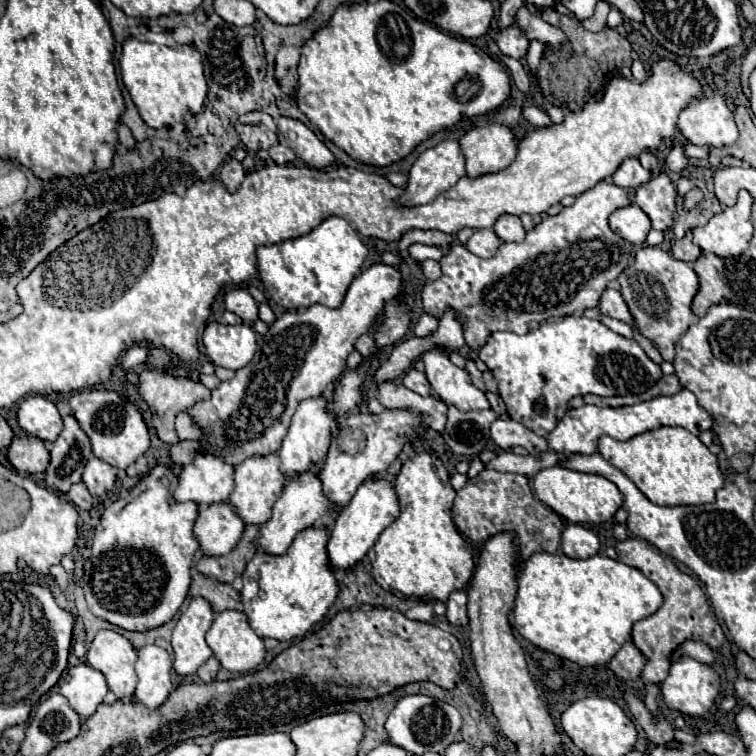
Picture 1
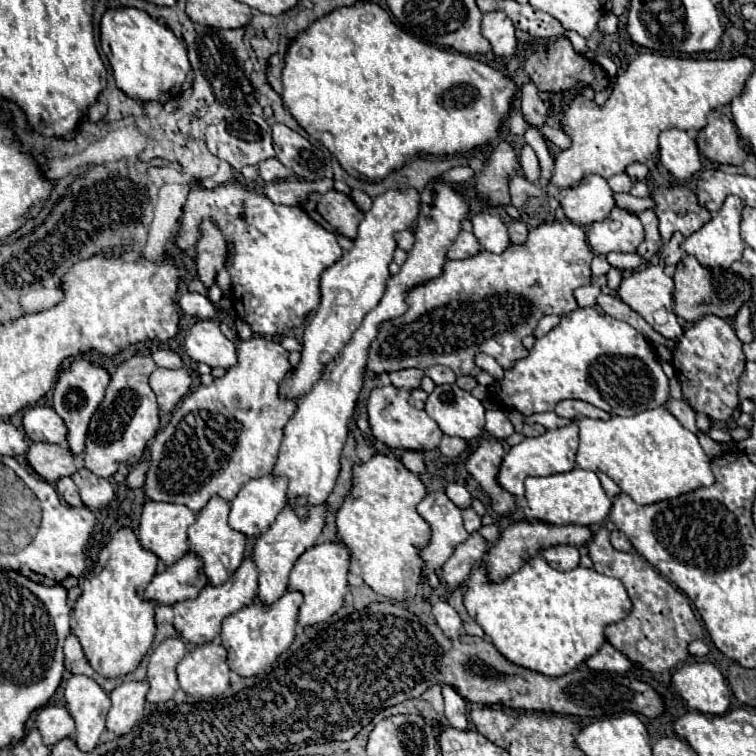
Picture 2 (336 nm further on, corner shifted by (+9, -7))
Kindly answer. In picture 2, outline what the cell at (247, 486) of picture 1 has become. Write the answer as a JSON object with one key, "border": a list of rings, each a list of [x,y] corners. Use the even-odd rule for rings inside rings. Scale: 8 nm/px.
{"border":[[[211,497],[211,501],[205,505],[205,509],[197,515],[195,523],[187,529],[187,541],[189,541],[189,553],[197,555],[203,563],[203,573],[209,579],[209,585],[223,585],[231,573],[241,565],[245,557],[245,535],[233,531],[227,525],[229,517],[229,503],[221,497]]]}

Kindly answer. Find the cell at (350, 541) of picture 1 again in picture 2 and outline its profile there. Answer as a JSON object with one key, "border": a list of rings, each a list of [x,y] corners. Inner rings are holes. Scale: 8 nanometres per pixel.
{"border":[[[325,543],[311,547],[297,559],[289,575],[289,589],[303,593],[303,603],[297,619],[301,627],[315,627],[327,621],[343,605],[343,599],[349,591],[347,573],[349,573],[349,549],[343,543]]]}

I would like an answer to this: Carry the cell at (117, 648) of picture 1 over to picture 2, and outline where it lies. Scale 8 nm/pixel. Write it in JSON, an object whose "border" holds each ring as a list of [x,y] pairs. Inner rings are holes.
{"border":[[[73,675],[65,685],[65,703],[77,725],[77,747],[85,753],[93,751],[105,731],[105,717],[111,707],[109,695],[93,679]]]}

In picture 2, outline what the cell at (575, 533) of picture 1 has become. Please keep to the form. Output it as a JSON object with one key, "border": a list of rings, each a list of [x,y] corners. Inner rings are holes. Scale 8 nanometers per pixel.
{"border":[[[555,545],[541,551],[543,559],[557,571],[571,571],[579,565],[579,551],[571,545]]]}

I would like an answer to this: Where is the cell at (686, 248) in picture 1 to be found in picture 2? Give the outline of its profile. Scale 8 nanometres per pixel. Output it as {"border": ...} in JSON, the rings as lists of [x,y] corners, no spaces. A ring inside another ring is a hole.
{"border":[[[675,233],[659,251],[661,255],[661,261],[665,265],[677,265],[681,261],[681,257],[685,257],[685,253],[681,251],[681,241],[683,241],[683,235],[681,233]]]}

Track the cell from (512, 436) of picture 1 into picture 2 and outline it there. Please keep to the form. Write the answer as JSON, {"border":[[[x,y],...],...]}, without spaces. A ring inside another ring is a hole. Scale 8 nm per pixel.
{"border":[[[487,411],[485,417],[487,417],[485,429],[489,431],[491,437],[507,439],[509,435],[513,435],[513,425],[511,425],[509,417],[503,411]]]}

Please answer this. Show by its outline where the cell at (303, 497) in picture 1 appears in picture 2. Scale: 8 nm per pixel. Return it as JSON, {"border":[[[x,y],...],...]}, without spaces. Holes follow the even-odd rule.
{"border":[[[245,557],[241,567],[229,577],[227,583],[219,585],[219,587],[213,587],[213,585],[205,585],[201,589],[201,593],[195,597],[195,599],[187,599],[187,601],[181,601],[181,603],[175,603],[173,605],[173,625],[179,633],[179,637],[183,641],[189,641],[193,645],[203,645],[203,643],[211,643],[219,631],[221,631],[221,621],[233,613],[237,613],[239,609],[243,609],[245,605],[249,605],[255,595],[257,595],[257,567],[255,563],[251,561],[251,557]]]}

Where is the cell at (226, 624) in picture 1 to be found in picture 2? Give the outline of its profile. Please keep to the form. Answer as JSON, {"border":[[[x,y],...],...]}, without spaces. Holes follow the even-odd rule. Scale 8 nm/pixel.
{"border":[[[205,643],[189,651],[177,665],[179,687],[191,697],[219,697],[229,687],[227,651],[219,643]]]}

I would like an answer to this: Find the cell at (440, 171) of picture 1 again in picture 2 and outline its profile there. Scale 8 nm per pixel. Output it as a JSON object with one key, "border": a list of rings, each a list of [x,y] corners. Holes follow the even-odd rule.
{"border":[[[415,189],[405,191],[387,191],[373,199],[373,207],[365,213],[359,235],[355,239],[355,245],[351,251],[343,253],[343,257],[323,271],[321,277],[321,303],[311,319],[311,323],[305,327],[303,333],[303,349],[301,349],[301,361],[297,367],[293,367],[287,385],[279,389],[279,395],[283,399],[301,399],[305,393],[311,391],[311,387],[321,379],[323,369],[329,361],[335,359],[335,355],[351,341],[355,329],[361,325],[363,317],[379,305],[387,281],[391,277],[387,265],[393,259],[393,251],[397,247],[393,233],[405,231],[413,225],[419,213],[419,193]]]}

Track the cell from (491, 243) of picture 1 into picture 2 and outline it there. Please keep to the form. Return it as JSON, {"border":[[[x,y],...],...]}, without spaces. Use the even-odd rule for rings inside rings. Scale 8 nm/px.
{"border":[[[459,231],[455,241],[451,243],[451,247],[447,249],[447,257],[449,259],[467,259],[467,257],[477,255],[479,251],[481,251],[481,245],[475,239],[475,235],[469,231]]]}

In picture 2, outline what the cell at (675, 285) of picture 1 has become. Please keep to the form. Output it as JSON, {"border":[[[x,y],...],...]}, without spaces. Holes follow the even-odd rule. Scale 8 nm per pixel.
{"border":[[[647,265],[647,269],[635,271],[631,277],[621,281],[617,293],[633,311],[637,311],[665,339],[679,339],[683,335],[683,327],[677,315],[673,313],[673,279],[663,273],[661,265]]]}

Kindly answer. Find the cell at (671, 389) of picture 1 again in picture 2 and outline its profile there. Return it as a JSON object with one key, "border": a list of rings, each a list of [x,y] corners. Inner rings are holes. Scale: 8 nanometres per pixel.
{"border":[[[669,399],[667,403],[665,403],[665,407],[679,419],[679,423],[685,427],[685,429],[689,429],[689,431],[697,431],[697,425],[695,425],[695,411],[691,409],[691,405],[689,403],[685,403],[685,401],[677,401],[677,399]]]}

